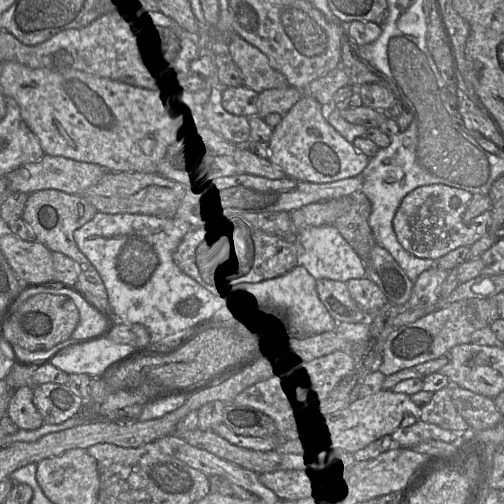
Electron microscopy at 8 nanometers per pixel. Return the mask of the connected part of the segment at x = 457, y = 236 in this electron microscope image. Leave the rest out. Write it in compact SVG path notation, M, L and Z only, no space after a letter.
M443 184L420 186L401 201L393 218L393 229L402 247L418 258L437 260L461 246L471 246L489 232L491 209L475 217L469 224L462 221L473 194Z

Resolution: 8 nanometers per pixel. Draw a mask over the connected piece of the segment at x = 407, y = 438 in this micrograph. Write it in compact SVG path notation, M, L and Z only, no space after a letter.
M417 420L407 428L398 428L391 435L391 439L401 448L412 449L419 443L429 440L439 440L446 443L459 441L465 434L443 429L435 424Z

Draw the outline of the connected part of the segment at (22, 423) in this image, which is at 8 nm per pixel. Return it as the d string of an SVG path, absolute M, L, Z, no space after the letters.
M26 385L12 391L7 414L20 429L36 430L44 424L43 417L33 402L34 387L36 386Z

